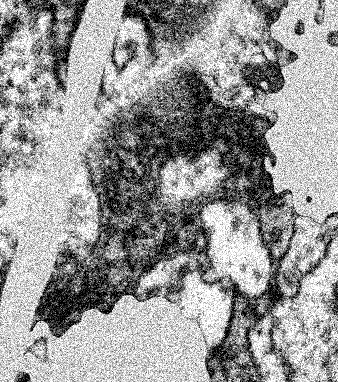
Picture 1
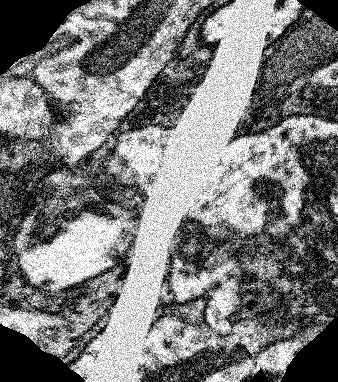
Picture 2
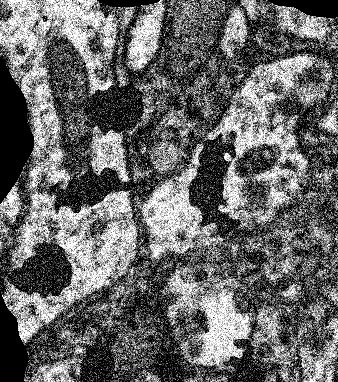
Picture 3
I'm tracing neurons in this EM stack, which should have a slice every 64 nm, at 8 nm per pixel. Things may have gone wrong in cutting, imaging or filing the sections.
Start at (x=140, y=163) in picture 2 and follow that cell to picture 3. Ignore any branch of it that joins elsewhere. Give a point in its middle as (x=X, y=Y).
(x=250, y=166)

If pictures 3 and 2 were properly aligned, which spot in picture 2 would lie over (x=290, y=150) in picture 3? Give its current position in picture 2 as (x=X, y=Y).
(x=297, y=201)

